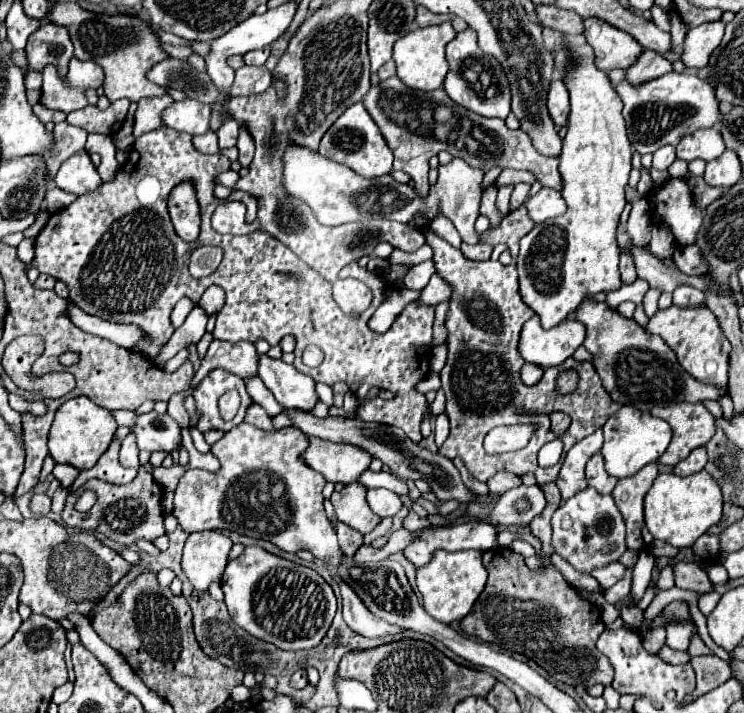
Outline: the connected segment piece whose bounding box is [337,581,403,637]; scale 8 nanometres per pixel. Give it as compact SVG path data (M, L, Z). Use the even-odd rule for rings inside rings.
M343 581L337 583L341 587L341 597L343 597L343 619L355 633L363 637L383 637L383 635L395 635L403 631L401 627L395 627L379 619L377 615L369 613L369 609L361 605L359 597L353 593L353 589L349 589L349 585L345 585Z

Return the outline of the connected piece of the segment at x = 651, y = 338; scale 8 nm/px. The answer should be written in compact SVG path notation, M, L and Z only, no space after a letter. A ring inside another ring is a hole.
M585 299L575 313L575 319L587 329L583 347L593 355L591 363L613 401L621 405L633 405L641 411L651 411L657 405L667 407L681 401L701 403L707 399L719 401L723 395L727 395L727 387L707 385L691 377L679 365L675 353L665 345L665 341L661 341L661 337L645 333L645 329L633 319L621 317L605 303L593 303L591 299Z

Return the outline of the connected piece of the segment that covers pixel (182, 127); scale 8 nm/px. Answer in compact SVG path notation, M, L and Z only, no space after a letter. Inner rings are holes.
M185 99L179 103L169 105L163 115L161 121L177 131L189 133L189 135L203 135L205 131L209 131L209 117L211 117L211 107L201 103L201 101L193 101L193 99Z

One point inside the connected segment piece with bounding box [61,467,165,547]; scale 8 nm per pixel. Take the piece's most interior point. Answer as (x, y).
(123, 513)

